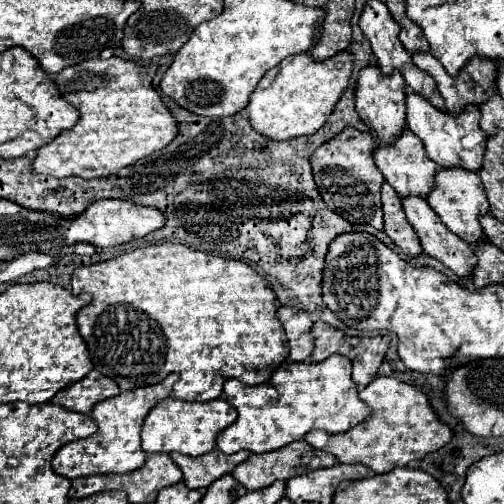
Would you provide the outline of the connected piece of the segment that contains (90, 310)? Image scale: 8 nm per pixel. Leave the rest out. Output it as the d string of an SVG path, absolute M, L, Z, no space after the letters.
M158 243L158 245L150 245L144 249L136 249L132 253L120 255L116 259L108 259L102 263L94 263L88 267L78 267L72 275L72 293L92 293L92 301L82 307L76 315L76 325L78 331L82 335L82 339L88 345L88 353L90 359L94 363L94 367L104 373L106 377L112 377L112 381L116 381L120 385L120 389L134 389L134 387L142 387L142 385L154 385L160 383L168 373L178 373L180 381L176 381L172 395L176 399L184 399L184 401L212 401L218 399L222 393L222 385L228 377L234 377L246 385L260 385L266 383L272 375L272 371L288 359L288 347L286 347L286 335L284 329L276 317L276 295L272 291L272 287L268 285L268 281L258 275L254 271L254 267L250 267L244 261L236 261L236 259L224 259L224 257L214 257L208 255L204 251L198 249L190 249L184 245L176 245L176 243Z

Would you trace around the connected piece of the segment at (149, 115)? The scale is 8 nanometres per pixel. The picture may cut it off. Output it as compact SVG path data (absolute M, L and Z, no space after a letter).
M120 57L110 59L88 59L80 65L72 65L68 69L62 69L56 73L54 83L64 97L66 103L78 109L80 119L72 129L62 131L56 139L42 145L36 151L36 157L32 159L32 171L40 175L52 175L52 177L82 177L82 179L94 179L94 177L108 177L116 171L120 171L126 165L136 163L138 159L160 151L168 141L176 137L176 121L170 115L168 107L164 105L160 93L152 87L152 79L156 75L156 65L138 65L132 61L124 61Z

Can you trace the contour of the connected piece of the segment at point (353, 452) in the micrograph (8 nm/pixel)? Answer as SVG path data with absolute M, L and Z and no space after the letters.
M376 377L358 393L358 397L372 409L372 415L366 417L364 423L336 435L310 431L304 435L304 441L308 441L314 449L330 451L340 463L362 463L374 473L388 473L394 467L406 467L410 461L438 451L452 437L450 427L440 423L434 415L426 395L394 377Z

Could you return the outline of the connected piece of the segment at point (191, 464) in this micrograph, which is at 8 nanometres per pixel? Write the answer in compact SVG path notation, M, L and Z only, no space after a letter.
M212 449L210 453L200 455L200 457L174 453L174 463L184 473L186 487L202 489L202 487L208 487L214 479L230 473L238 463L242 463L248 457L250 455L246 451L226 455L226 453L218 451L218 449Z

